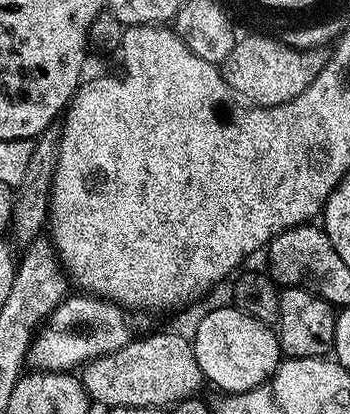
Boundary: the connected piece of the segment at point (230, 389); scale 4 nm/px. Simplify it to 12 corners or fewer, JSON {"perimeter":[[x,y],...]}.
{"perimeter":[[231,305],[190,342],[224,393],[261,387],[282,362],[277,332]]}

